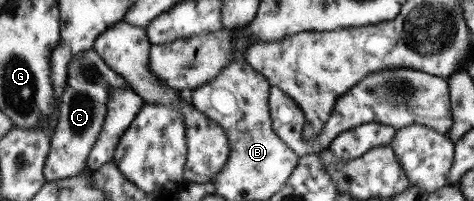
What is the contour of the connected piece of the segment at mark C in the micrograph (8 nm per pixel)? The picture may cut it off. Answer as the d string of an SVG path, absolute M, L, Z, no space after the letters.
M93 49L80 52L68 64L68 80L60 96L58 122L50 140L50 150L45 160L44 178L48 182L72 178L87 167L87 160L96 137L106 118L108 96L114 88L130 84L114 72Z

